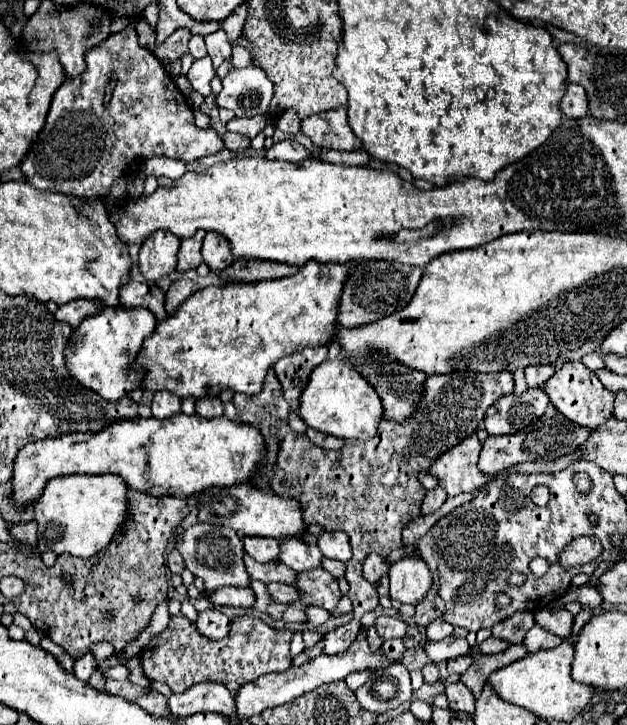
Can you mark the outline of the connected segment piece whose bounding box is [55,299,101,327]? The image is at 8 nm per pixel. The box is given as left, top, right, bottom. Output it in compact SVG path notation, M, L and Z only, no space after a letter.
M77 299L73 303L65 303L57 309L55 313L55 319L61 321L61 323L67 323L71 327L79 327L79 323L87 317L87 315L93 315L101 311L101 307L97 303L87 303L85 299Z

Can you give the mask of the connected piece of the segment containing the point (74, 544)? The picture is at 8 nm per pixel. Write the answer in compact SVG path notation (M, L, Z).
M105 473L105 475L69 475L69 477L55 477L45 487L41 499L33 505L37 525L39 525L39 543L37 549L43 553L47 549L55 551L57 555L69 553L75 557L93 557L101 549L109 547L117 533L123 531L123 519L129 513L129 485L119 479L119 475Z

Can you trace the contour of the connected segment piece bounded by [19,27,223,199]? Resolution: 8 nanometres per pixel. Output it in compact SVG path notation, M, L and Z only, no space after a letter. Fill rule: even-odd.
M127 27L125 31L111 35L97 47L89 49L85 61L85 73L71 81L65 81L53 95L45 127L39 131L37 139L27 151L27 157L19 165L25 175L25 183L41 191L57 191L79 199L97 199L107 197L113 181L123 177L131 163L137 159L151 159L155 155L163 155L189 163L205 155L219 153L223 149L223 139L211 127L195 127L193 111L185 95L179 93L177 85L169 79L161 61L149 49L139 47L133 27ZM113 73L117 75L117 87L111 95L107 95L105 87Z

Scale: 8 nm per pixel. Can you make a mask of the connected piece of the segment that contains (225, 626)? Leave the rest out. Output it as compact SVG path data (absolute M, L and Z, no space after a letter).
M209 609L209 611L199 613L199 619L195 625L201 635L209 639L223 639L229 633L231 621L219 609Z

